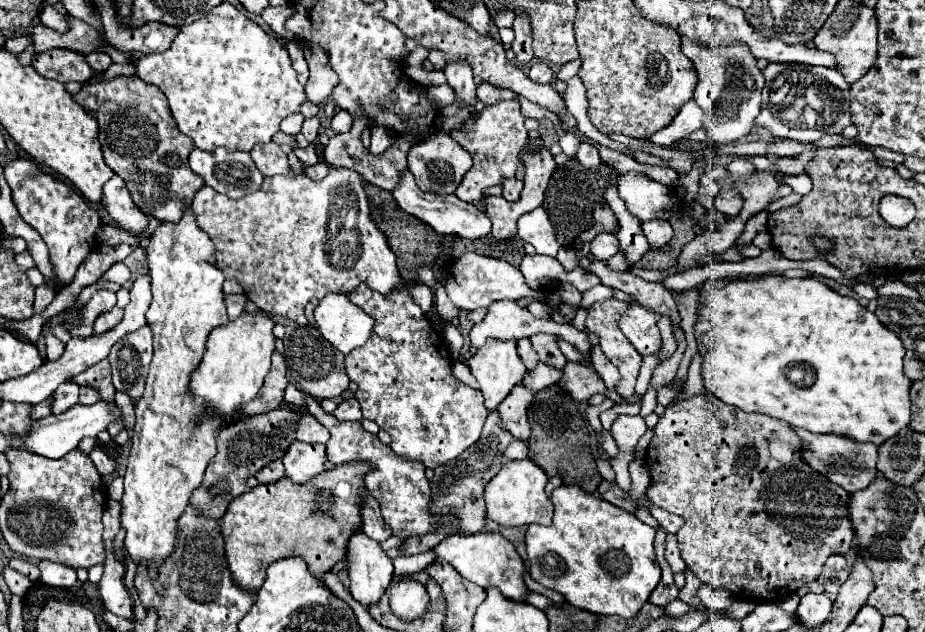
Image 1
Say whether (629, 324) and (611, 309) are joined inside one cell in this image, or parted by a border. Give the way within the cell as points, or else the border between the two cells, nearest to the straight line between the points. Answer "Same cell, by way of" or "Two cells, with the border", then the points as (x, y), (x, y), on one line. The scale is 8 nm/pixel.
Two cells, with the border (629, 304), (629, 308), (617, 321), (617, 325), (624, 333), (624, 336), (630, 341), (630, 344), (643, 357)

